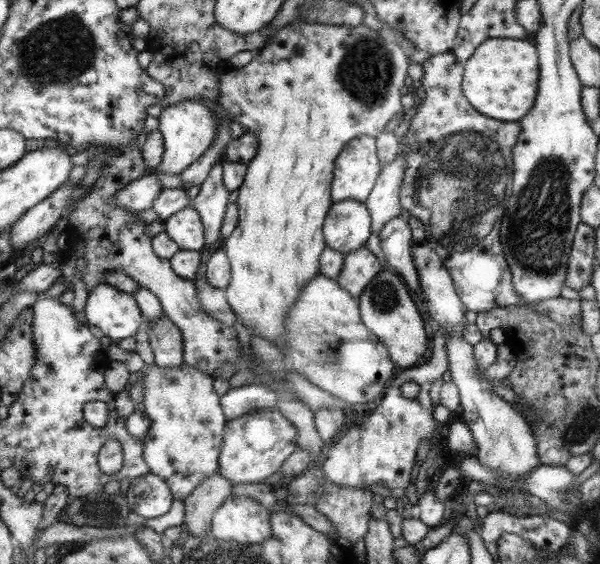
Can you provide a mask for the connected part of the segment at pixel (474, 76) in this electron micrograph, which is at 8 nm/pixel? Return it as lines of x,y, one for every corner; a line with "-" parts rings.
495,38
485,40
465,61
463,90
465,98
485,117
497,121
523,120
536,104
540,81
539,53
529,39

